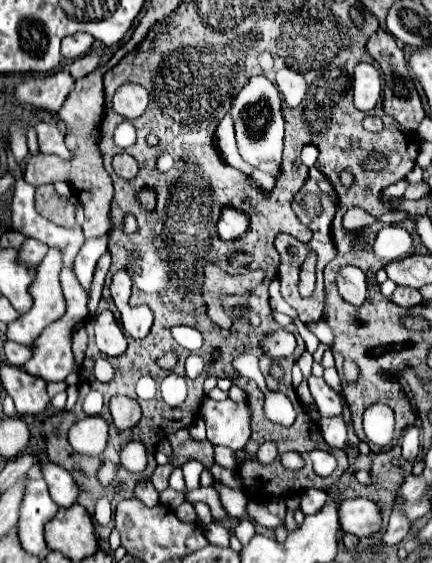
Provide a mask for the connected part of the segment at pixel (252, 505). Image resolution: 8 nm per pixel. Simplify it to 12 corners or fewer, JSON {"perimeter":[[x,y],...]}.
{"perimeter":[[248,499],[248,517],[254,523],[276,529],[284,521],[272,515],[256,499]]}

